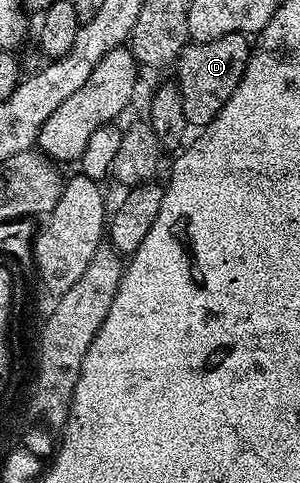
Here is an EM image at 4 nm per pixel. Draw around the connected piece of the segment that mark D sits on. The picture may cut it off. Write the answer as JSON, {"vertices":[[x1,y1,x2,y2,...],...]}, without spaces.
{"vertices":[[242,32,225,34,221,38,213,38,213,42,188,43,177,63,174,65,174,79,179,85,181,106,185,110,185,118,192,129,202,130,229,102,233,90,243,77,247,60,251,56,252,45,247,44,248,37]]}

